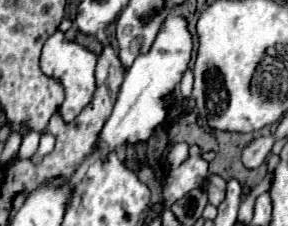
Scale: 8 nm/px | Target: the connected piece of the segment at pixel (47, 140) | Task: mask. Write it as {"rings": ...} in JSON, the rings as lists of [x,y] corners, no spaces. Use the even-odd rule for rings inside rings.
{"rings":[[[41,134],[41,142],[39,142],[39,152],[35,152],[35,156],[31,158],[31,162],[39,162],[43,156],[47,156],[55,146],[55,136],[53,134]]]}

